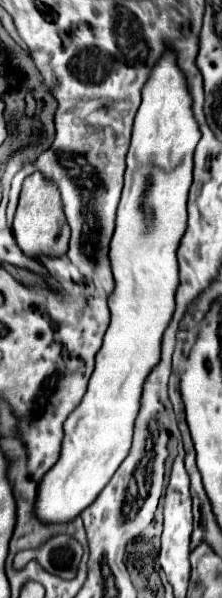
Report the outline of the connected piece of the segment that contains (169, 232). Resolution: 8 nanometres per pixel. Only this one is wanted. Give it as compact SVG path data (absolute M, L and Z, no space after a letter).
M171 46L165 48L161 58L155 62L149 80L143 86L143 102L137 110L133 124L133 138L127 152L127 170L125 170L125 186L121 192L119 208L117 208L117 228L111 240L109 260L115 278L115 290L109 296L111 324L105 332L103 346L95 358L95 370L89 380L89 388L81 404L71 412L65 420L65 438L61 448L59 462L43 476L43 482L37 490L35 514L39 520L53 522L69 522L79 516L89 502L97 498L97 494L111 480L123 458L129 454L133 424L139 414L141 394L145 378L151 374L153 366L161 360L161 340L163 332L171 322L175 310L175 290L179 286L179 268L177 268L177 246L185 234L187 224L187 194L193 178L193 152L197 142L201 140L201 132L197 120L193 116L193 98L187 88L185 72L177 64L175 50Z

